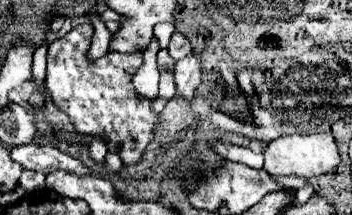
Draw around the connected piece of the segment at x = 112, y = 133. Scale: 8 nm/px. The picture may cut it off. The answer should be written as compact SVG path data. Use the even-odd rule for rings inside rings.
M85 22L51 42L45 76L47 90L53 104L69 116L77 134L103 140L109 152L117 152L125 166L135 166L143 160L147 146L159 136L159 114L151 108L155 100L141 98L133 86L133 76L143 66L143 50L131 54L111 50L105 56L91 60L91 38L93 26Z

